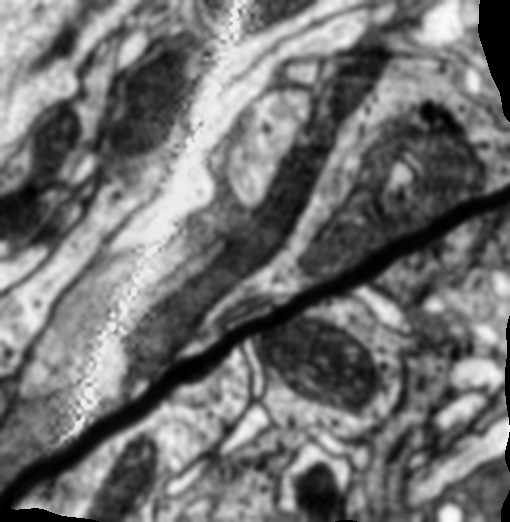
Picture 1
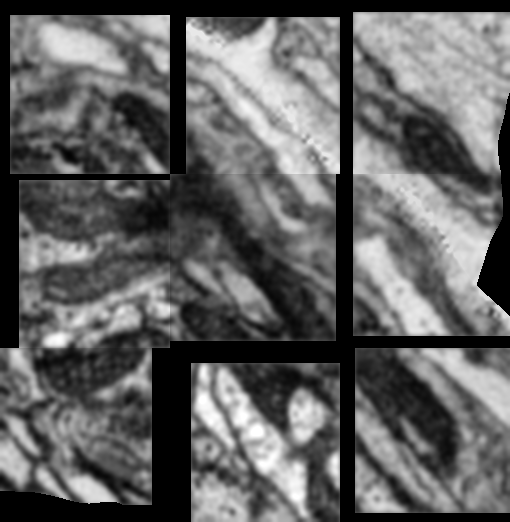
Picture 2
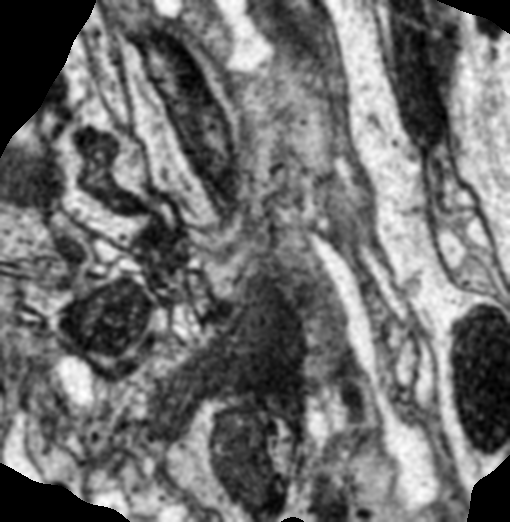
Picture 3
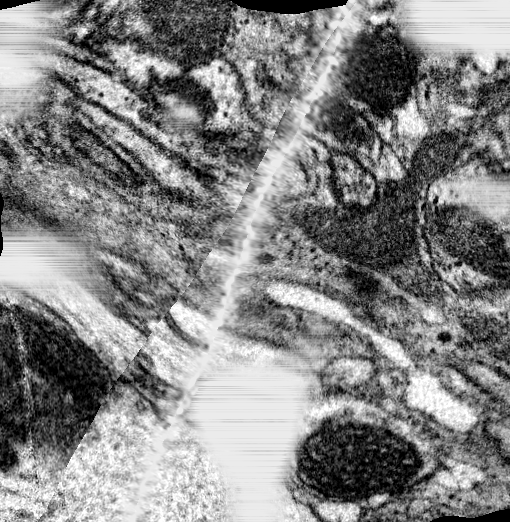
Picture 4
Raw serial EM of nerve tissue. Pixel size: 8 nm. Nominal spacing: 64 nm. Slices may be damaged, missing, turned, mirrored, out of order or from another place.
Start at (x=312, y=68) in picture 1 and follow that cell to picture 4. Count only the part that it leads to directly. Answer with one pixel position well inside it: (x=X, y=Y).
(x=346, y=372)

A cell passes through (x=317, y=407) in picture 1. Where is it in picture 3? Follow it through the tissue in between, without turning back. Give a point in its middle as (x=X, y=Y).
(x=120, y=310)

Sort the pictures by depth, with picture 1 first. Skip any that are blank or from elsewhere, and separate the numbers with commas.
1, 2, 3, 4

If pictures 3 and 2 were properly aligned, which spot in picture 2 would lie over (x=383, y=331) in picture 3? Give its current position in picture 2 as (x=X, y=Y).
(x=226, y=130)

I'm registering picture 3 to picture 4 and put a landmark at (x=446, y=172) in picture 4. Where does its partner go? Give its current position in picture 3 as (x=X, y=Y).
(x=190, y=418)

